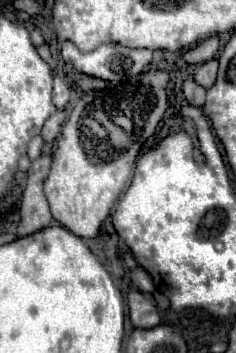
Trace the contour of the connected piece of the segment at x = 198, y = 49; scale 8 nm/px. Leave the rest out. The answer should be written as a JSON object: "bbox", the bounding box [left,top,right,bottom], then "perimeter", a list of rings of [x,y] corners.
{"bbox":[184,36,220,64],"perimeter":[[[210,36],[210,38],[204,40],[202,44],[186,50],[186,52],[184,52],[184,60],[186,60],[188,64],[204,64],[204,62],[216,58],[218,46],[220,46],[218,36]]]}

